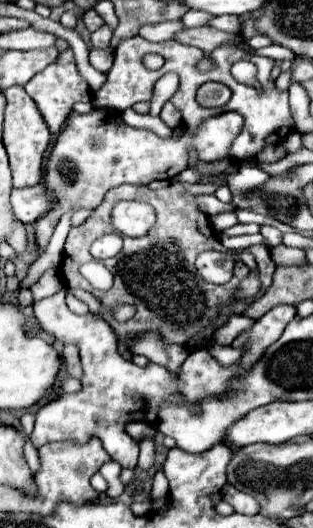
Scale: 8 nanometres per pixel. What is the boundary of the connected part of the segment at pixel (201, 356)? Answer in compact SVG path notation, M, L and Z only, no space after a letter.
M62 288L55 294L33 303L34 315L40 327L63 344L79 346L83 376L81 376L81 390L75 394L59 394L55 400L45 404L35 418L35 428L31 432L31 442L59 442L73 440L78 444L85 444L89 438L97 436L103 446L107 448L109 456L119 462L123 468L136 468L139 457L139 443L125 432L129 422L141 421L154 424L158 420L161 404L173 402L189 402L195 406L197 402L209 396L227 394L231 388L231 380L237 378L241 372L247 372L261 360L265 350L283 334L285 326L291 318L295 318L293 306L277 306L261 316L251 328L243 330L233 346L243 350L241 358L231 366L221 366L207 348L199 348L189 352L187 360L179 368L177 374L169 372L161 364L147 364L137 366L131 360L125 360L117 352L117 336L111 326L93 314L73 314L66 306L66 292Z

